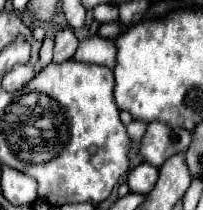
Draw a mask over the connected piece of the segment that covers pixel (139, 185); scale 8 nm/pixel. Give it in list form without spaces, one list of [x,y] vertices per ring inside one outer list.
[[[146,162],[136,166],[128,174],[130,192],[138,192],[138,194],[148,194],[154,188],[156,180],[158,180],[158,168],[152,166],[152,164],[146,164]]]

